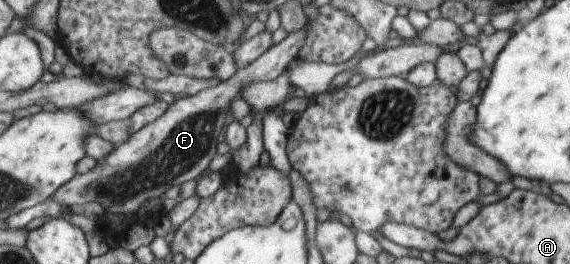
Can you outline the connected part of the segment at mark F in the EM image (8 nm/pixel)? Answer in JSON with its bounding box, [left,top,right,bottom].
[52,23,308,221]

